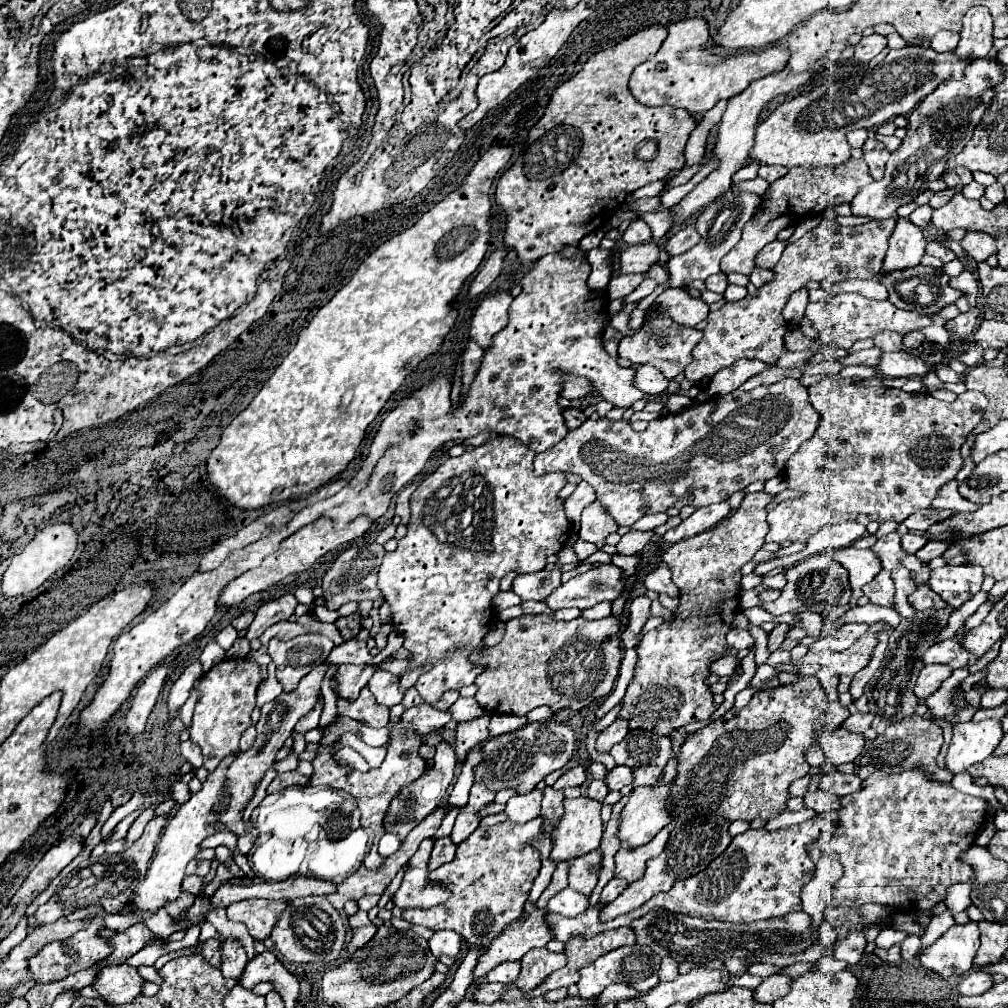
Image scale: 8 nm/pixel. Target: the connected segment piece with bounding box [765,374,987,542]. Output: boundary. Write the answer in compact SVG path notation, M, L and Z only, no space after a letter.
M831 374L831 376L825 376L819 384L813 384L807 388L809 390L809 400L813 404L813 408L821 414L821 424L817 428L817 434L803 442L801 448L793 454L793 458L789 458L789 464L785 466L785 480L789 482L789 488L793 490L799 490L803 492L801 498L797 500L783 500L781 504L777 504L769 514L767 514L767 524L769 524L769 532L767 532L767 542L783 542L783 540L793 540L793 542L807 542L807 538L811 534L815 534L817 530L821 530L823 526L829 526L829 524L837 524L837 522L845 522L845 520L857 520L859 524L867 524L871 520L877 520L877 522L885 522L885 520L895 520L895 522L903 522L905 518L909 518L911 514L915 514L917 510L923 510L927 506L931 506L937 490L951 482L957 472L961 470L963 466L963 460L961 460L961 444L965 442L965 438L969 436L969 432L973 432L977 428L977 424L981 422L983 414L985 414L985 406L987 406L987 398L981 394L981 392L963 392L957 396L955 402L941 402L937 398L933 398L931 394L925 394L925 392L919 392L919 394L907 394L903 390L895 390L895 388L885 388L885 386L861 386L861 378L843 378L839 374Z

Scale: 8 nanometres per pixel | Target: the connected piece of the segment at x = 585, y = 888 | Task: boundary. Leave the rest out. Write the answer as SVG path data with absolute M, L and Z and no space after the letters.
M597 850L593 854L575 858L569 868L569 886L573 890L589 896L599 880L599 874L593 868L601 868L601 862L603 862L603 854Z

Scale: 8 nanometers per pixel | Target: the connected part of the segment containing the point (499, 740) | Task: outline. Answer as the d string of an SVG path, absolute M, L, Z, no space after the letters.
M553 718L525 724L515 732L491 738L483 744L483 762L475 768L475 782L483 782L493 792L499 792L503 788L515 788L517 794L527 794L547 774L563 768L573 758L575 748L577 736L573 728L557 724Z

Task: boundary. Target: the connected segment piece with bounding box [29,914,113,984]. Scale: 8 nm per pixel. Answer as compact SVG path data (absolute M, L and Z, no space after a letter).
M99 914L89 916L87 918L87 926L81 928L79 932L75 932L71 938L61 940L61 942L51 942L51 944L45 946L45 950L41 950L41 954L33 956L29 960L29 970L39 978L41 984L45 984L45 982L63 980L63 978L67 978L73 972L91 968L93 964L101 962L103 958L107 958L113 952L113 948L109 946L109 940L107 938L101 938L101 934L99 934L101 928L107 928L105 922L103 922L103 918Z

